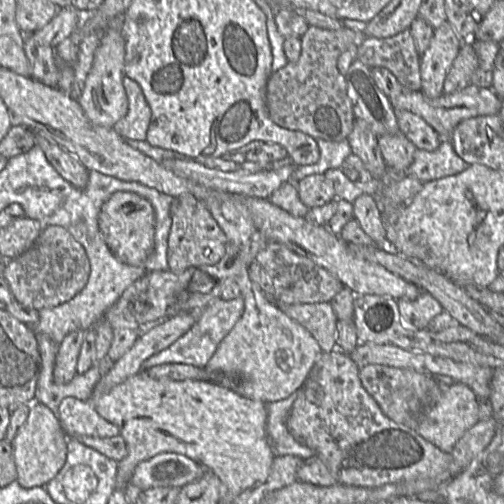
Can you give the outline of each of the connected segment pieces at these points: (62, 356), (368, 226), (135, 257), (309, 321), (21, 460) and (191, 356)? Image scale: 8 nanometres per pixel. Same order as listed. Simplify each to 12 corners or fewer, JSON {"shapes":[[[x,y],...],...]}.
{"shapes":[[[77,330],[59,343],[53,370],[55,383],[76,375],[85,332]],[[373,195],[353,202],[354,218],[376,245],[386,224]],[[115,192],[98,222],[122,263],[147,265],[155,212],[134,192]],[[330,302],[276,303],[315,338],[337,348],[338,317]],[[38,401],[11,444],[17,481],[46,487],[65,464],[68,436]],[[213,299],[191,328],[145,360],[206,367],[245,302]]]}

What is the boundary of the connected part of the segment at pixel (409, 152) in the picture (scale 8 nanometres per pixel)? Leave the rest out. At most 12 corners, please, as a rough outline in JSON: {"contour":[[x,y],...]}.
{"contour":[[401,131],[377,142],[389,170],[404,172],[417,147]]}

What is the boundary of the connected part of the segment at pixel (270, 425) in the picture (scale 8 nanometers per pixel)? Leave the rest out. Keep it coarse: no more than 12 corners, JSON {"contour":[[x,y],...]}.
{"contour":[[298,391],[267,404],[267,436],[276,456],[315,453],[287,427]]}

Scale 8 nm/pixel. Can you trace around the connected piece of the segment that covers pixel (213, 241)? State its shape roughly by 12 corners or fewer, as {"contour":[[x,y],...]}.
{"contour":[[191,194],[171,204],[169,271],[217,264],[230,241]]}

